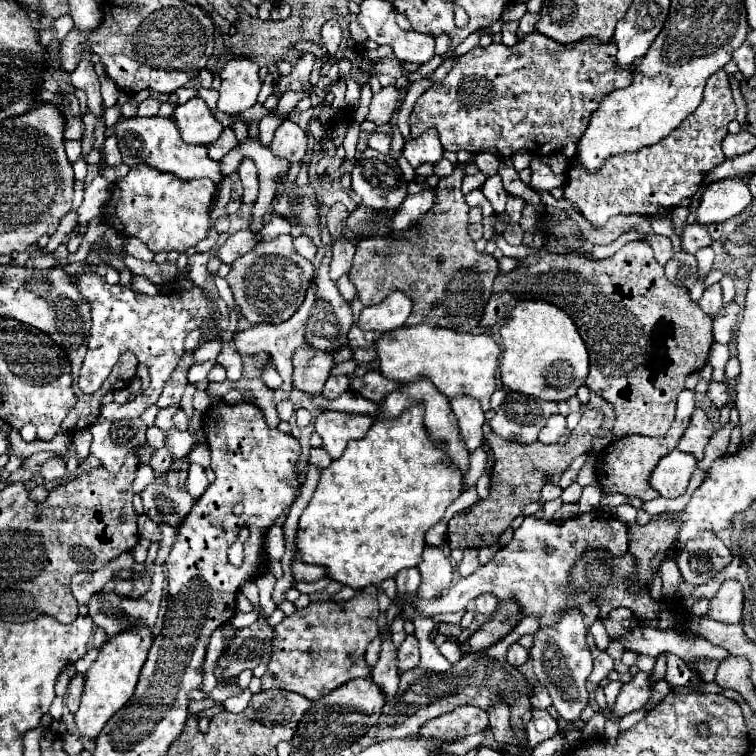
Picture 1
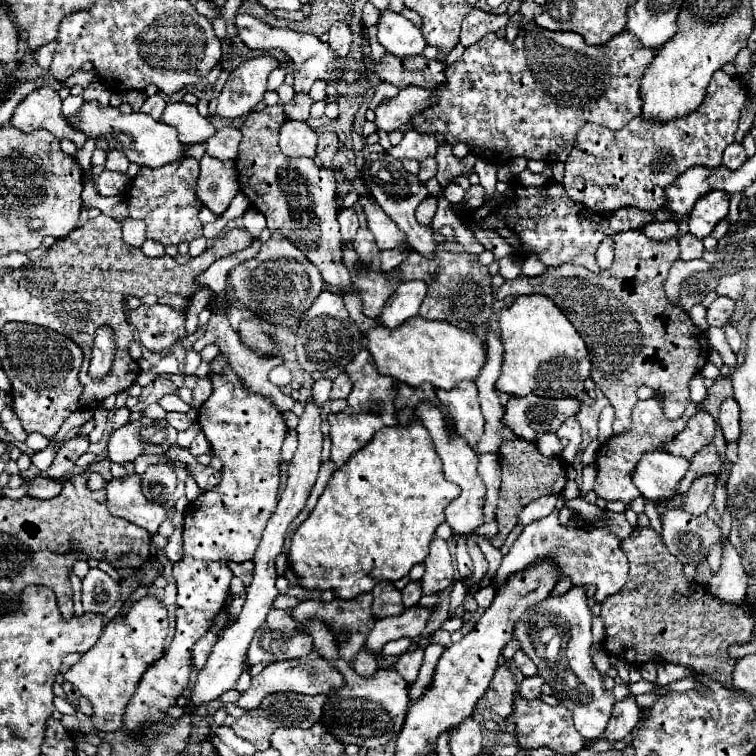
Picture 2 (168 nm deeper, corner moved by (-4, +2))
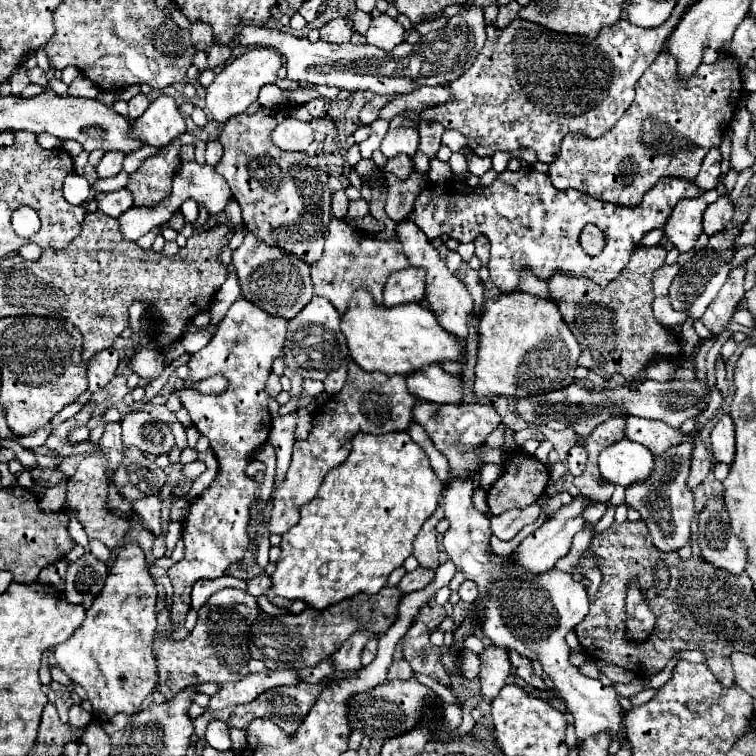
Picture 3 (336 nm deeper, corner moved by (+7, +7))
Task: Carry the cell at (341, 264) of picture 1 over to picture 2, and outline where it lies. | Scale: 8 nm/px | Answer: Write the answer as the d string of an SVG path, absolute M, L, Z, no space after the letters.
M345 208L339 212L339 226L341 226L341 240L343 244L347 242L353 242L355 240L355 234L359 230L359 222L357 222L357 214L353 208Z

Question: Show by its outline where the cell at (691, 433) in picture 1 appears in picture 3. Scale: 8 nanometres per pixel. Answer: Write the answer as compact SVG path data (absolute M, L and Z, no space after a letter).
M626 417L626 437L644 445L650 449L650 453L660 455L664 449L670 449L672 445L678 445L684 441L682 433L678 429L672 429L670 425L664 425L664 421L644 421L638 417Z

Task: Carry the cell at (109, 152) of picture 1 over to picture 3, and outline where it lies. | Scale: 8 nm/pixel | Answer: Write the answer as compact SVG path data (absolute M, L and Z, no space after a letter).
M112 151L112 153L106 153L100 161L100 165L96 167L98 171L98 177L106 179L106 177L114 177L122 171L122 161L124 161L124 153L120 151Z

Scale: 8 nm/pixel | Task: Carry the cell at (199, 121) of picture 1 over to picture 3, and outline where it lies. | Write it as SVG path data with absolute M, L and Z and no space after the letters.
M160 95L156 101L150 103L146 113L142 113L136 121L132 121L128 137L160 149L178 135L182 135L184 131L186 123L174 99L168 95Z

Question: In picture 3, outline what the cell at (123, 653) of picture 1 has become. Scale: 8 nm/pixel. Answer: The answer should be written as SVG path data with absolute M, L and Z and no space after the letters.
M134 541L126 543L82 625L72 637L54 647L58 667L86 689L96 721L110 721L116 713L138 713L142 701L156 687L158 671L150 651L156 629L156 601L158 591L146 555Z

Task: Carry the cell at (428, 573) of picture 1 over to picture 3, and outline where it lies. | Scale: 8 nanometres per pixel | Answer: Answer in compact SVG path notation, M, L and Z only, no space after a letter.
M438 505L434 515L424 523L422 531L414 539L414 557L426 569L436 569L440 565L440 561L438 561L438 541L436 541L436 537L438 537L436 525L438 525L440 519L444 519L442 505Z

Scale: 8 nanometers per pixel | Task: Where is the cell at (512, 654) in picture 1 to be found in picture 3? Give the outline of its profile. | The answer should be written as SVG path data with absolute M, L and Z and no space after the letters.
M510 653L510 663L512 663L514 673L520 675L528 685L532 685L532 687L536 687L540 691L556 691L554 687L548 687L544 683L544 679L532 671L532 661L528 657L522 657L520 653Z

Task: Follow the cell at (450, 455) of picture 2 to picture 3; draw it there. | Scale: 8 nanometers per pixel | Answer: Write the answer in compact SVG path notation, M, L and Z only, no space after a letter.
M452 477L444 491L442 505L446 519L450 521L450 529L444 533L442 545L448 557L456 563L456 569L478 585L474 609L480 611L478 625L482 633L494 645L518 651L520 655L538 659L544 665L544 673L552 677L558 695L572 711L576 737L580 741L596 733L608 733L616 737L624 723L624 711L620 707L616 689L612 685L602 685L598 679L582 675L574 665L568 663L570 649L564 637L588 615L590 603L584 585L576 583L572 575L564 571L550 569L546 573L532 573L518 567L512 557L494 555L490 551L490 519L472 507L472 481L460 481L460 477Z

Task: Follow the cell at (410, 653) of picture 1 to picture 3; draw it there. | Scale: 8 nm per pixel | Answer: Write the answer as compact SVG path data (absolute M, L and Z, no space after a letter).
M404 659L394 661L388 671L388 679L412 679L412 675L414 675L414 671L410 669L410 665Z

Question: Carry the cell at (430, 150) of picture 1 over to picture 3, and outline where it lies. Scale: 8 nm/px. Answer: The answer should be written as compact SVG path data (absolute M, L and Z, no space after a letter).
M398 127L398 129L388 129L386 137L382 139L382 145L380 145L380 151L386 155L386 157L394 157L398 153L406 153L406 155L412 155L416 153L418 149L418 133L416 129L410 129L410 127Z

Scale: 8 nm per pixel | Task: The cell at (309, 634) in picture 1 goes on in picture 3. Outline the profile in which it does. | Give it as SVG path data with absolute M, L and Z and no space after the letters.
M276 669L276 671L262 671L262 673L250 673L242 681L236 683L224 683L218 687L218 691L210 697L208 709L224 709L232 705L244 705L252 703L260 693L280 687L280 685L296 685L300 683L296 677L296 669Z

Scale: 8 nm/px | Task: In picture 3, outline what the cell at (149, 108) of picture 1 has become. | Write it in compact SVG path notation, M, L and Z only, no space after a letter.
M140 93L140 95L132 97L132 99L128 101L128 105L130 105L130 119L134 121L134 119L138 119L138 117L148 109L150 101L148 101L148 97L146 97L144 93Z

